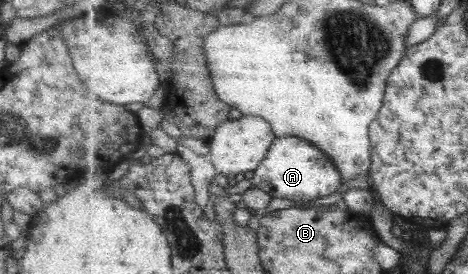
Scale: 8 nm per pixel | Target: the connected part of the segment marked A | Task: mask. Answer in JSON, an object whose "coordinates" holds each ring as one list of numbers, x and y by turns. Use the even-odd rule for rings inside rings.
{"coordinates":[[293,136,274,139,267,157,254,171,250,181,252,186,264,190,274,198,286,198,302,203,326,198,334,192,339,192,338,188,345,183,342,173,329,154,314,143]]}

